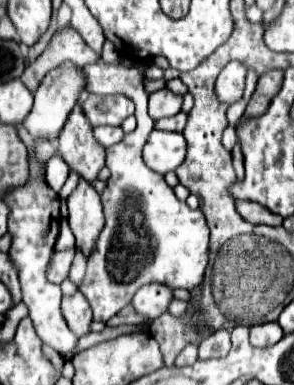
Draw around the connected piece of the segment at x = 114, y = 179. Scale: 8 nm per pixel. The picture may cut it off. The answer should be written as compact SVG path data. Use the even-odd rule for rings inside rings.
M99 59L93 65L85 67L87 73L87 91L91 93L125 93L137 107L137 129L125 139L113 147L107 147L107 167L111 171L107 185L101 193L101 205L105 213L105 227L99 235L97 241L97 251L87 263L87 275L81 285L81 293L87 297L91 309L93 309L93 319L95 321L109 321L115 313L119 313L125 305L131 301L131 293L135 293L139 287L149 285L149 283L163 283L169 285L171 289L187 289L193 291L203 283L205 269L209 263L209 227L205 221L205 215L201 209L189 209L187 203L179 201L173 193L173 189L165 183L163 175L151 171L143 163L143 145L147 143L149 133L153 131L153 119L147 115L147 93L143 91L143 71L139 67L123 67L121 61L117 65L107 65L103 59Z

